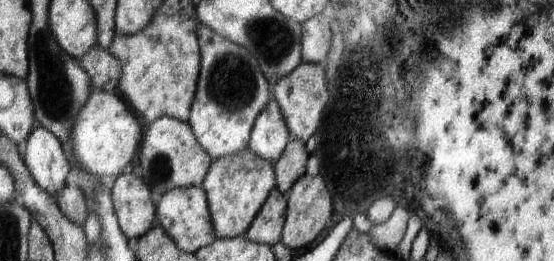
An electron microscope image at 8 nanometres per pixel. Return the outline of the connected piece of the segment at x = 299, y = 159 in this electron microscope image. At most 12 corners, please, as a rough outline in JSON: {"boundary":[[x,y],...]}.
{"boundary":[[290,138],[274,163],[276,188],[287,195],[305,174],[306,144]]}

